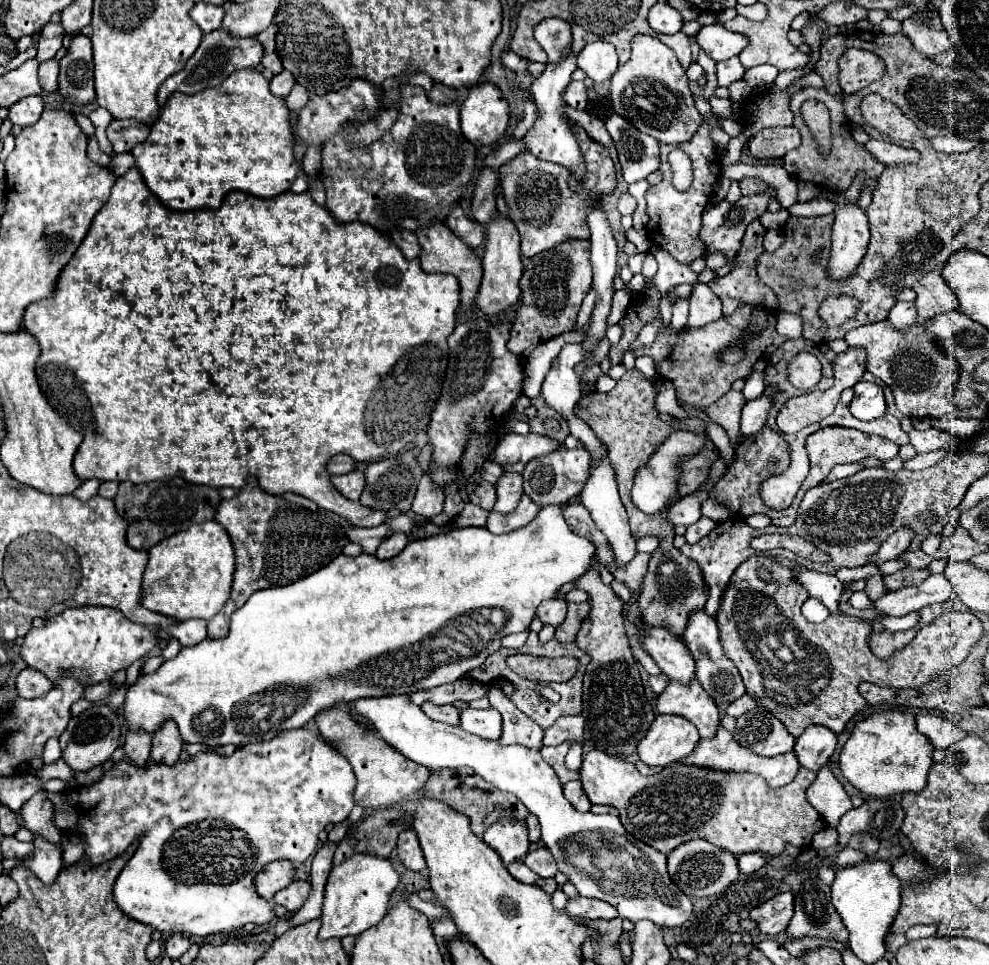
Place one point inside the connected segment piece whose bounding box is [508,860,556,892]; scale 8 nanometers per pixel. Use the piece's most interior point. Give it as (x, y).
(518, 870)

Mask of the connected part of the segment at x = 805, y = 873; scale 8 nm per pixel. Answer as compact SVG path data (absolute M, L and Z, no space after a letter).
M812 868L790 872L784 882L792 888L794 892L794 916L790 920L788 932L792 938L802 938L802 936L820 936L826 940L838 940L848 946L848 932L846 926L842 924L840 916L834 912L834 906L830 902L830 888L818 878L818 874Z

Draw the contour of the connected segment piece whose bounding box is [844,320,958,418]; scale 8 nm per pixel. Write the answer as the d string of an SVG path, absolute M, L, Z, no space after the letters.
M884 320L854 328L846 332L844 340L850 346L866 350L866 370L892 388L896 406L904 416L938 418L944 414L944 404L948 404L946 398L958 382L958 362L934 344L934 338L924 332L920 324L914 324L904 332L896 332L888 320Z

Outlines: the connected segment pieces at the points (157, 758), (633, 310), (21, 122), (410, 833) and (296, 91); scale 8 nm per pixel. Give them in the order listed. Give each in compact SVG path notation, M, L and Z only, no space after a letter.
M170 720L158 732L154 732L150 758L154 762L158 762L158 764L174 766L180 760L182 748L184 748L184 742L182 742L182 738L178 734L178 726Z
M640 296L634 298L634 300L628 304L624 318L620 320L620 324L622 324L622 328L624 328L624 336L622 336L622 340L618 342L618 346L610 348L610 360L612 360L612 364L618 364L618 362L620 362L622 354L624 354L624 352L632 346L632 342L636 340L640 328L642 328L648 320L652 320L652 318L660 318L658 310L652 308L648 302L644 302Z
M30 96L26 100L20 100L18 104L12 104L10 110L8 110L8 120L14 124L14 126L30 126L34 124L40 114L44 110L44 102L42 102L42 96Z
M404 830L404 832L400 832L396 850L398 850L400 862L402 862L408 870L420 872L420 870L426 868L424 854L422 854L422 850L420 850L420 844L418 844L418 838L416 838L416 832L414 832L414 830Z
M294 84L294 88L292 88L292 92L288 94L288 98L286 98L286 104L288 104L288 108L290 110L294 110L294 112L298 112L304 104L308 102L308 92L306 92L306 88L302 86L302 84Z

